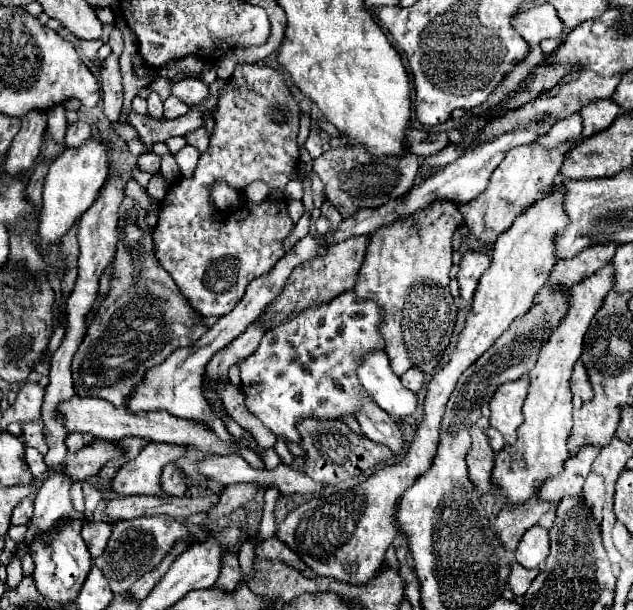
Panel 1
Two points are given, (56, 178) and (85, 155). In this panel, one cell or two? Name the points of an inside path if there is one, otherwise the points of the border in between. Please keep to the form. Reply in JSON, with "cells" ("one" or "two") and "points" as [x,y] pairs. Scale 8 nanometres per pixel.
{"cells":"one","points":[[75,169]]}

